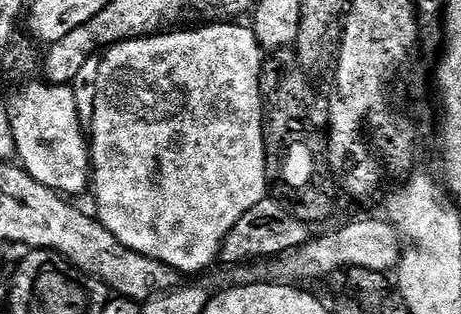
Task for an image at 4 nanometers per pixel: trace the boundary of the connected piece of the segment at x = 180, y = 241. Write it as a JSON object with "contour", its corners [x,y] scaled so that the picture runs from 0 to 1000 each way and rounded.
{"contour":[[[443,80],[436,92],[397,92],[349,102],[336,121],[338,143],[310,143],[310,127],[289,124],[236,143],[223,159],[217,182],[208,350],[195,379],[195,615],[208,624],[206,688],[267,780],[377,850],[395,876],[408,876],[456,854],[460,828],[466,834],[475,822],[477,790],[486,780],[499,723],[508,723],[508,710],[516,710],[516,697],[525,697],[525,685],[534,685],[542,659],[584,624],[586,503],[573,478],[573,331],[564,312],[568,159],[553,89],[538,83],[536,92],[529,80]]]}

